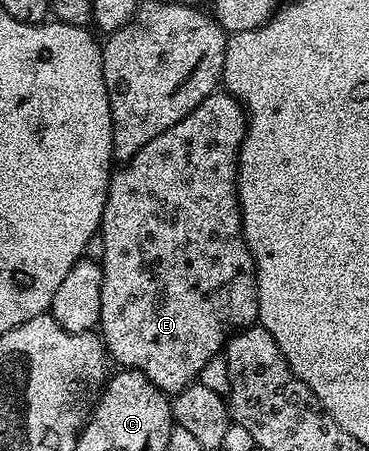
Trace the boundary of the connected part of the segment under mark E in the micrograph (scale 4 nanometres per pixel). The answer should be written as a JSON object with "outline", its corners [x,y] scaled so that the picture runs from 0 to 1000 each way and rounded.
{"outline":[[[585,204],[545,222],[523,248],[485,262],[480,275],[447,284],[436,302],[415,302],[404,319],[382,326],[347,359],[331,361],[304,384],[295,426],[285,443],[274,530],[279,528],[279,627],[274,630],[274,701],[266,738],[274,743],[287,783],[322,800],[333,816],[379,820],[425,860],[455,878],[491,871],[520,854],[528,838],[583,792],[596,792],[629,736],[656,734],[683,721],[702,701],[702,650],[691,619],[691,579],[659,528],[659,472],[648,466],[648,322],[669,290],[669,257],[656,226],[612,204]]]}

